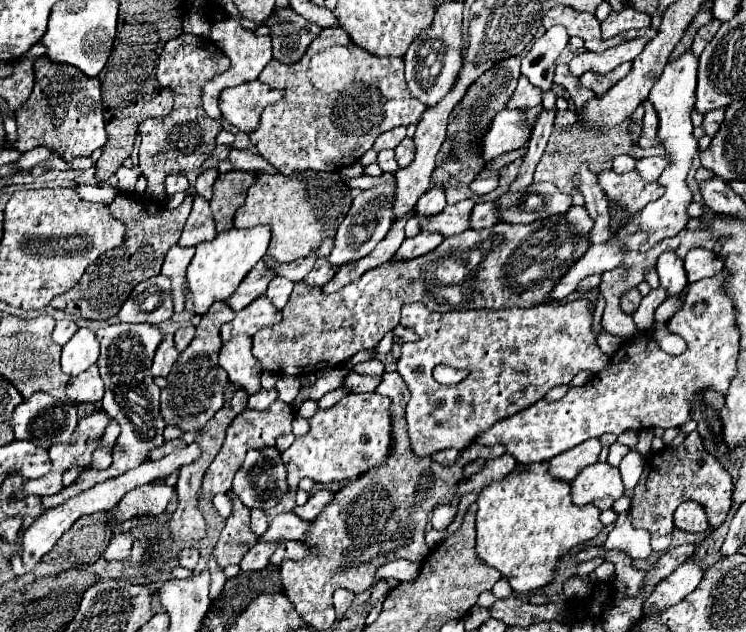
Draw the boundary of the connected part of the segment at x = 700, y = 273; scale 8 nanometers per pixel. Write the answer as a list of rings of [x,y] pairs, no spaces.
[[[693,249],[685,257],[685,271],[689,281],[701,281],[705,277],[713,277],[723,269],[723,261],[715,257],[713,251]]]

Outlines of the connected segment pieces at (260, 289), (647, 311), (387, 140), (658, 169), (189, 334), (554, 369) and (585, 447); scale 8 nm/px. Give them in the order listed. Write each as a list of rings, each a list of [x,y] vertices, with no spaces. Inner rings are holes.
[[[259,261],[251,273],[241,281],[241,285],[237,287],[237,291],[225,299],[225,303],[233,309],[233,311],[241,311],[245,309],[251,301],[255,301],[257,297],[261,297],[267,291],[269,281],[275,277],[275,273],[269,273],[269,269],[265,269],[265,263]]]
[[[657,287],[647,297],[643,297],[637,313],[633,313],[633,321],[641,331],[647,331],[647,329],[653,327],[653,323],[655,323],[653,313],[665,299],[667,299],[667,291],[663,287]]]
[[[397,127],[397,129],[391,129],[389,133],[383,133],[381,137],[377,137],[373,149],[375,149],[375,151],[395,149],[403,139],[405,139],[405,127]]]
[[[647,157],[647,159],[637,159],[635,169],[641,173],[641,177],[645,177],[645,181],[657,181],[667,165],[669,165],[667,157]]]
[[[189,325],[189,327],[179,327],[177,333],[175,333],[175,349],[177,349],[177,351],[183,351],[183,349],[191,343],[193,335],[195,335],[195,327],[193,327],[193,325]]]
[[[587,299],[535,307],[511,307],[499,311],[471,309],[449,313],[431,313],[425,305],[405,305],[401,311],[401,325],[413,329],[419,335],[415,343],[401,345],[401,359],[397,361],[397,371],[411,393],[407,405],[407,423],[411,449],[419,457],[433,455],[449,447],[463,451],[475,441],[479,433],[489,429],[489,425],[531,407],[533,403],[541,401],[549,389],[557,385],[569,385],[579,371],[597,374],[609,363],[609,357],[603,355],[595,343],[595,335],[591,331],[593,311]],[[435,365],[467,369],[469,375],[457,385],[441,385],[433,379]]]
[[[589,439],[577,445],[577,449],[569,449],[567,453],[553,457],[553,461],[549,461],[549,471],[555,479],[571,483],[585,467],[597,463],[599,451],[601,451],[599,439]]]

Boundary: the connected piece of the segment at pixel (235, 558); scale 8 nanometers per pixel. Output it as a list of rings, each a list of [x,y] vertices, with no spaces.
[[[227,493],[227,495],[233,501],[233,511],[227,517],[225,529],[221,531],[221,537],[213,551],[213,557],[223,569],[227,565],[237,565],[243,553],[247,553],[257,543],[257,537],[249,533],[249,509],[241,503],[237,495],[233,493]]]

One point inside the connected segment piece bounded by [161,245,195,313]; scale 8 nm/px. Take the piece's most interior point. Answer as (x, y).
(178, 259)

